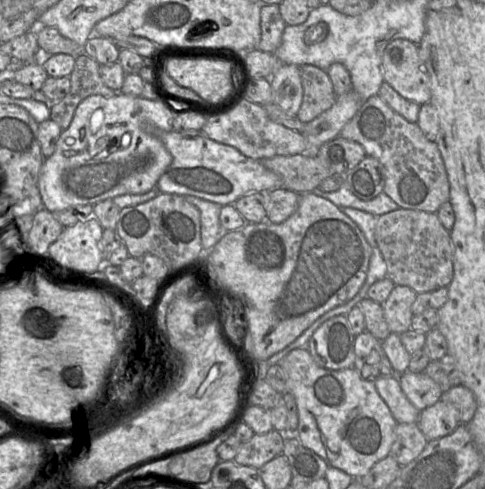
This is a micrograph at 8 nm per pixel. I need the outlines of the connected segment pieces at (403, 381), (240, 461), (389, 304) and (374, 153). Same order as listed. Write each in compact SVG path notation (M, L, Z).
M407 370L400 375L399 384L407 399L419 411L435 404L443 394L439 385L424 372Z
M274 429L266 434L254 434L249 441L240 444L233 461L238 465L260 469L282 454L284 442L284 433Z
M395 285L387 300L381 304L391 333L402 334L411 329L411 307L416 297L417 293L410 287Z
M379 95L362 103L359 111L344 126L339 136L359 143L367 156L377 159L384 166L384 193L400 208L436 213L443 203L449 201L450 184L437 143L427 140L417 123L411 123L396 113Z

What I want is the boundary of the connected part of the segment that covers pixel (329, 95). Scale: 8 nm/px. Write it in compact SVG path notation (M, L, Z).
M314 65L300 66L303 86L303 101L297 113L298 119L308 123L330 109L336 100L336 94L327 73Z

